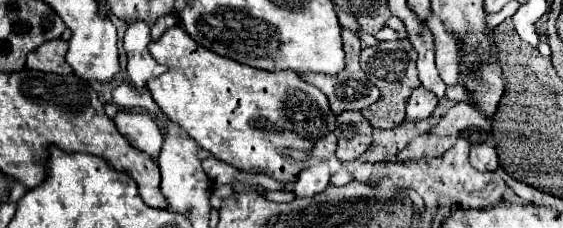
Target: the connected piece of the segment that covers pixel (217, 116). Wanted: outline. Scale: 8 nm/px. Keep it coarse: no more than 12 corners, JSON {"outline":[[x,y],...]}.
{"outline":[[182,27],[150,53],[156,105],[202,149],[294,183],[336,151],[326,95]]}

